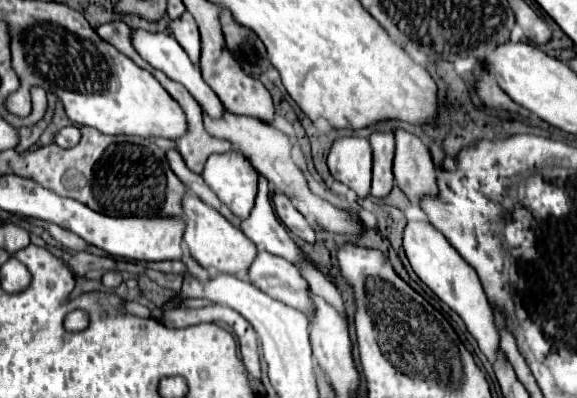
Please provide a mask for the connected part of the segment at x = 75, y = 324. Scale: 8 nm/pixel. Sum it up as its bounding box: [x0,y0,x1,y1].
[65,312,87,330]

